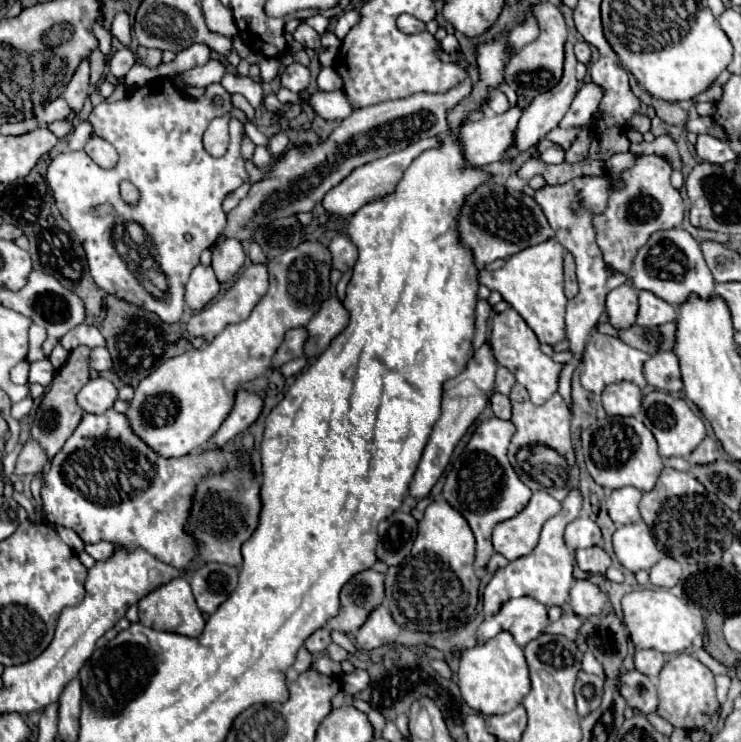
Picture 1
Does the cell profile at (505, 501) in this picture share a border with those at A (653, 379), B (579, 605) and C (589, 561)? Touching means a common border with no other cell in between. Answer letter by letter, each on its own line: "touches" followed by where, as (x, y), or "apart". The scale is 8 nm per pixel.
A: apart
B: apart
C: apart

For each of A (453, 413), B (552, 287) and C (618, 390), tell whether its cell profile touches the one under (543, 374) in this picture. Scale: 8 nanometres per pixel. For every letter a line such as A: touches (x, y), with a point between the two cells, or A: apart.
A: touches (493, 352)
B: touches (526, 323)
C: apart

